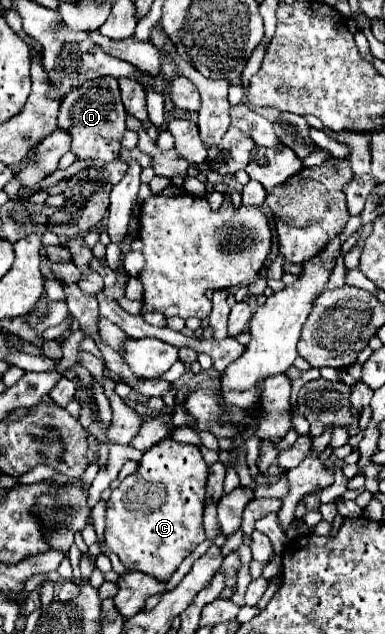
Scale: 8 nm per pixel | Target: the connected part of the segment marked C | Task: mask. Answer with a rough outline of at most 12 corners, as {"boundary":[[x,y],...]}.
{"boundary":[[164,440],[112,490],[106,542],[168,582],[206,540],[208,466]]}

